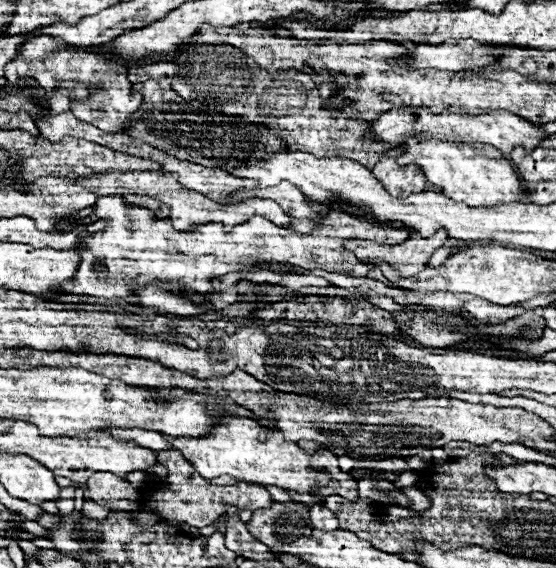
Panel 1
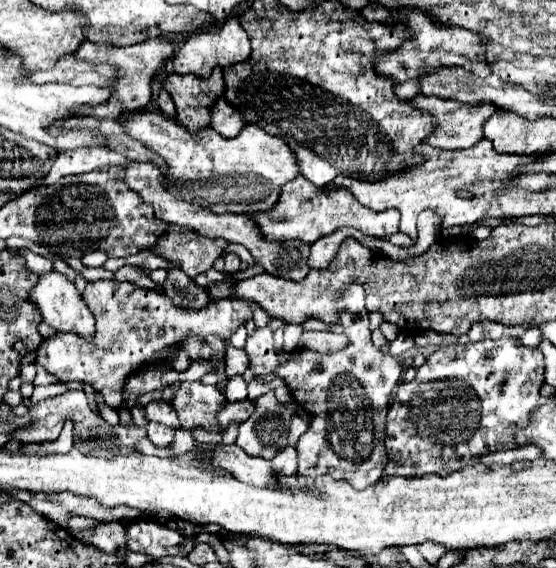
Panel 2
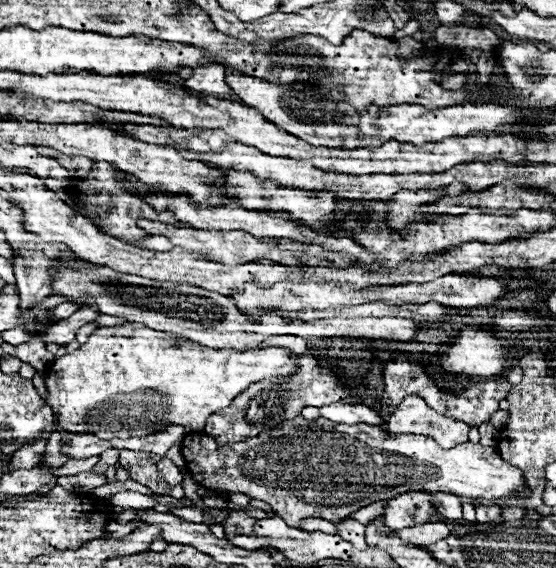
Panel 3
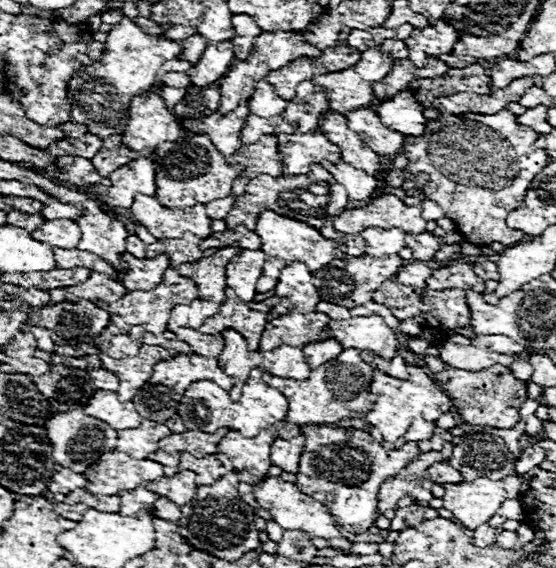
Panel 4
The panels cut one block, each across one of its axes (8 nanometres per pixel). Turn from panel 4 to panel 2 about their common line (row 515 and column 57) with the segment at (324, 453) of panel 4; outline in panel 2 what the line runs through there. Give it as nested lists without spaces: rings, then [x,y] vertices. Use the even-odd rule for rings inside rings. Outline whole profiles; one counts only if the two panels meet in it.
[[[116,280],[88,282],[82,296],[96,318],[94,336],[88,340],[70,332],[52,334],[36,348],[34,366],[46,368],[62,382],[78,380],[90,384],[94,390],[102,392],[104,402],[112,408],[120,408],[126,376],[133,374],[135,368],[145,366],[146,360],[151,360],[154,354],[176,348],[192,334],[196,320],[236,320],[236,326],[242,326],[252,316],[254,308],[254,304],[244,300],[216,300],[212,308],[208,306],[200,312],[182,310],[176,308],[162,290],[146,290],[132,282]]]

